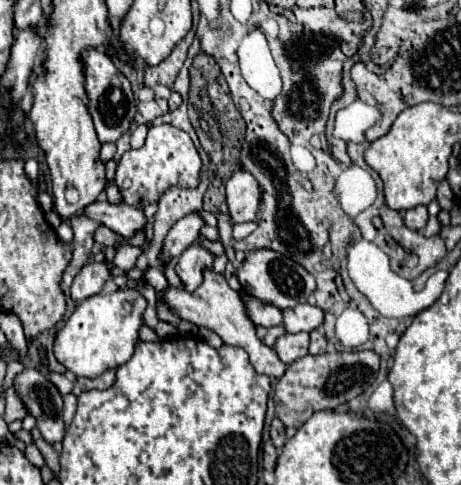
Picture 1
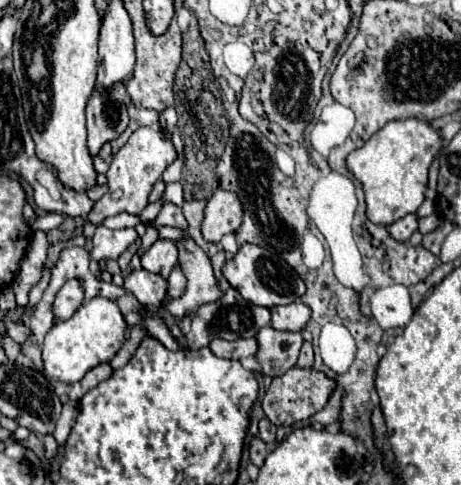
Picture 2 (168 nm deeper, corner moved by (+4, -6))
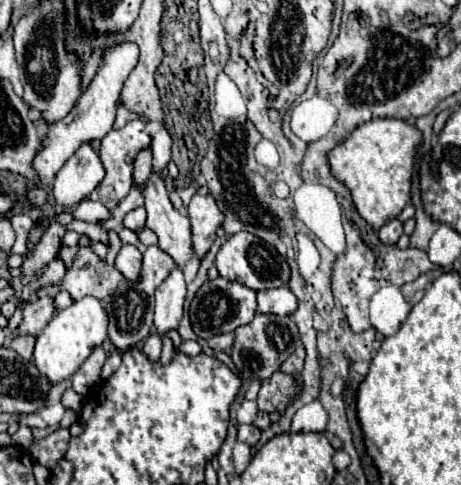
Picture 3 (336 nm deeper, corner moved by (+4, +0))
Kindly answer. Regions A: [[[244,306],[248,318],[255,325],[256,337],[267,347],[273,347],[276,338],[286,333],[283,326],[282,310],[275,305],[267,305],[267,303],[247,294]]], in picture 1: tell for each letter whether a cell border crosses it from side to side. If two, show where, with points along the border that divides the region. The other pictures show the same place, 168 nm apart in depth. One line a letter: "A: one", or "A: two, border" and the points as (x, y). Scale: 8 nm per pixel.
A: two, border (282, 325), (268, 327), (255, 326)

